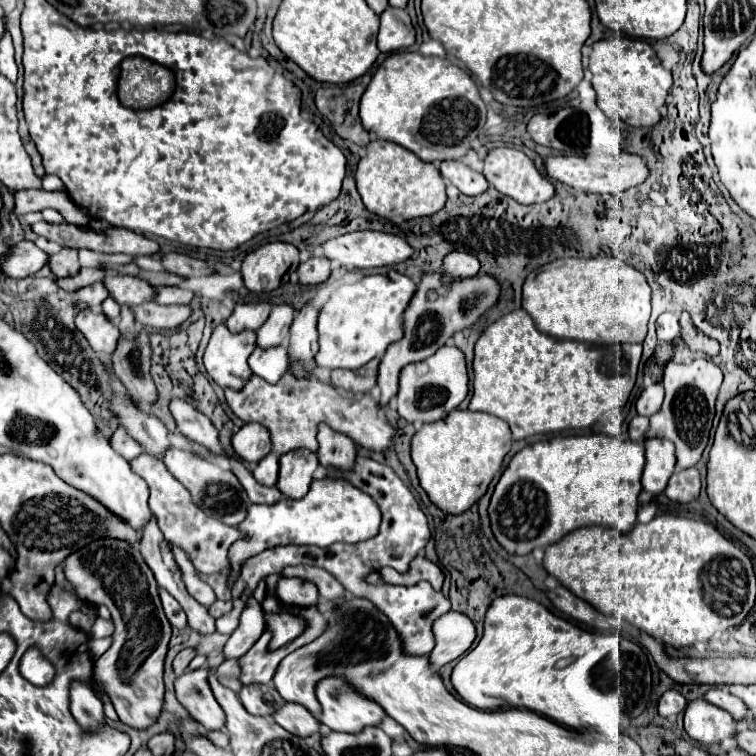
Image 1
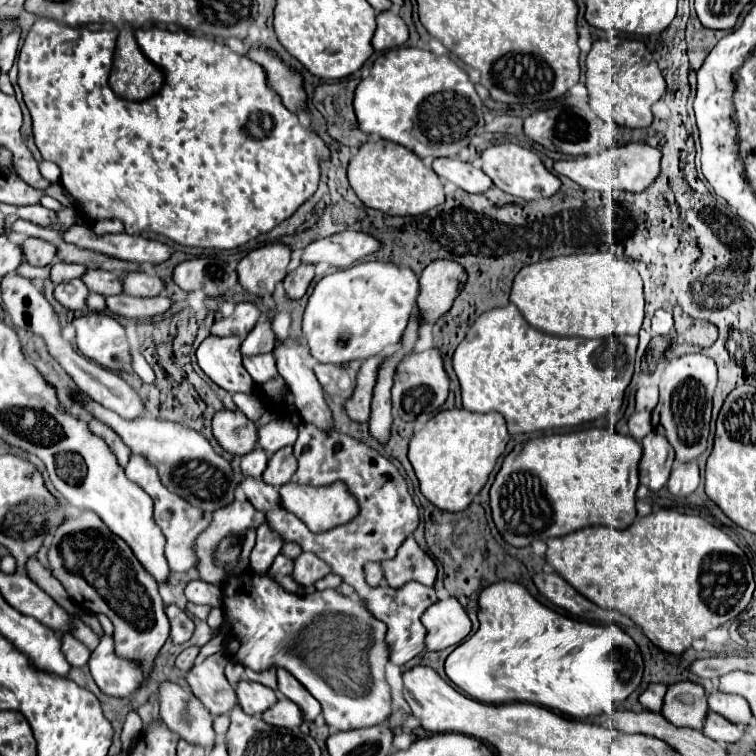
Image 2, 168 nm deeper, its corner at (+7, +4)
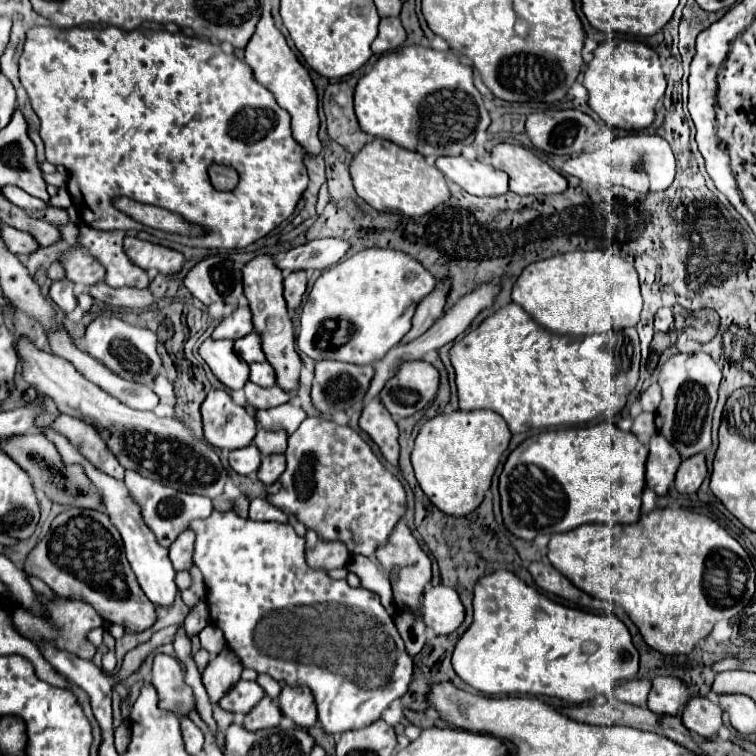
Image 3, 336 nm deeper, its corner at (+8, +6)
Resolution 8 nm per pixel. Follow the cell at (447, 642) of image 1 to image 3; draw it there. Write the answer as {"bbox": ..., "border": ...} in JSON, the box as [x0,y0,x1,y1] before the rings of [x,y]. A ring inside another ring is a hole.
{"bbox":[422,585,464,635],"border":[[[438,585],[424,593],[422,619],[436,635],[454,633],[464,621],[464,605],[452,587]]]}

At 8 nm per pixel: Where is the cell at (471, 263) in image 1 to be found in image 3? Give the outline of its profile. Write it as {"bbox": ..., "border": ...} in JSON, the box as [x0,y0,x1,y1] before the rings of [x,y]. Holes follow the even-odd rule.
{"bbox":[402,277,450,343],"border":[[[450,277],[442,279],[436,283],[434,291],[424,297],[418,307],[416,307],[416,313],[414,313],[414,319],[412,319],[412,329],[408,331],[408,335],[402,339],[402,343],[410,343],[414,341],[416,337],[420,337],[422,333],[426,333],[444,313],[444,305],[446,305],[446,297],[450,293]]]}

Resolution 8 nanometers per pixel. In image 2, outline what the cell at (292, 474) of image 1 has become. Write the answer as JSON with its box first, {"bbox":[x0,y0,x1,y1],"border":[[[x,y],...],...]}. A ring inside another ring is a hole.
{"bbox":[263,447,297,487],"border":[[[283,447],[271,455],[267,469],[263,473],[263,481],[273,487],[281,487],[291,481],[297,471],[297,459],[293,457],[293,447]]]}

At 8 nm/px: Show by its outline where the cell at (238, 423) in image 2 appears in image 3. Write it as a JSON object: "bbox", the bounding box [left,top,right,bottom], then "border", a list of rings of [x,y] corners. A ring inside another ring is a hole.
{"bbox":[202,389,256,449],"border":[[[212,389],[202,403],[204,437],[218,449],[242,449],[256,435],[254,417],[232,401],[226,391]]]}

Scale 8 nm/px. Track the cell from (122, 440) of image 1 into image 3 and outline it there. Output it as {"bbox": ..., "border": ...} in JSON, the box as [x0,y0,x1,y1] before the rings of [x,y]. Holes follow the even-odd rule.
{"bbox":[52,415,124,479],"border":[[[60,415],[52,423],[52,429],[58,429],[72,443],[80,445],[82,455],[86,459],[90,459],[94,465],[98,465],[98,469],[102,469],[104,473],[108,473],[108,475],[112,475],[116,479],[124,477],[124,467],[116,461],[114,453],[108,449],[106,441],[102,441],[102,435],[94,425],[88,425],[86,421],[78,419],[78,417]]]}

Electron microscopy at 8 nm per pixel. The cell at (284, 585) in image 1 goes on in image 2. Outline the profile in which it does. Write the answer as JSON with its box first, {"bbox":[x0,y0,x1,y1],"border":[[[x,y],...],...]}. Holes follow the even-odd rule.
{"bbox":[293,551,331,585],"border":[[[303,551],[297,559],[295,559],[295,571],[293,577],[297,583],[301,585],[313,585],[315,581],[323,579],[325,575],[331,573],[331,567],[327,567],[327,563],[323,563],[315,553],[311,551]]]}

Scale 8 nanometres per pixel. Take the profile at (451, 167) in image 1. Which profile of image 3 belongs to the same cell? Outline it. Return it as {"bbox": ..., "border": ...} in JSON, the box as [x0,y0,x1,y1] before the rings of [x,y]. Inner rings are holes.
{"bbox":[436,157,508,197],"border":[[[438,157],[436,159],[436,167],[454,183],[458,183],[464,191],[472,193],[472,195],[480,195],[480,197],[494,197],[494,195],[502,195],[508,191],[508,177],[504,171],[494,169],[492,165],[480,163],[480,161],[468,161],[464,157]]]}

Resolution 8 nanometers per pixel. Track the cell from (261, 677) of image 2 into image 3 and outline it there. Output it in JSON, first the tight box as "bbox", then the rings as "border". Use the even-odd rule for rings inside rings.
{"bbox":[256,675,280,699],"border":[[[258,675],[258,679],[256,679],[260,685],[262,685],[262,689],[266,691],[266,695],[268,697],[274,697],[274,699],[278,699],[278,695],[280,695],[280,683],[278,681],[274,681],[270,675]]]}

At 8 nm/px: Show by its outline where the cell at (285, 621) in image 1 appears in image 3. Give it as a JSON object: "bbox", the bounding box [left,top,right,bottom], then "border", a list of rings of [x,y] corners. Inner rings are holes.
{"bbox":[192,511,412,737],"border":[[[212,511],[210,517],[206,517],[202,521],[194,521],[192,529],[196,531],[194,565],[204,575],[204,583],[206,583],[206,589],[208,589],[206,603],[208,603],[208,611],[210,611],[212,623],[224,631],[226,643],[236,653],[236,657],[240,659],[242,667],[250,667],[256,673],[266,673],[266,675],[274,677],[280,683],[292,683],[292,685],[302,683],[302,685],[308,685],[312,689],[316,705],[318,705],[318,721],[322,723],[326,733],[338,737],[342,731],[362,729],[362,727],[378,721],[382,711],[388,709],[394,699],[398,699],[398,697],[402,697],[406,693],[408,683],[412,679],[412,657],[404,651],[404,641],[402,641],[400,633],[396,631],[392,617],[382,607],[380,595],[376,595],[372,591],[366,591],[362,587],[354,589],[346,581],[330,579],[326,575],[326,571],[310,569],[306,565],[306,561],[304,561],[304,537],[298,537],[290,523],[286,523],[286,525],[280,525],[280,523],[258,523],[258,521],[252,521],[252,519],[242,519],[236,513],[216,513],[216,511]]]}

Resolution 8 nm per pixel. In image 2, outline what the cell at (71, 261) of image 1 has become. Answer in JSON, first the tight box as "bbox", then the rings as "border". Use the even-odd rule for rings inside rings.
{"bbox":[21,237,57,267],"border":[[[27,237],[21,243],[21,251],[23,251],[23,259],[35,267],[43,267],[53,263],[55,255],[57,255],[57,247],[43,241],[43,239],[35,239],[35,237]]]}

